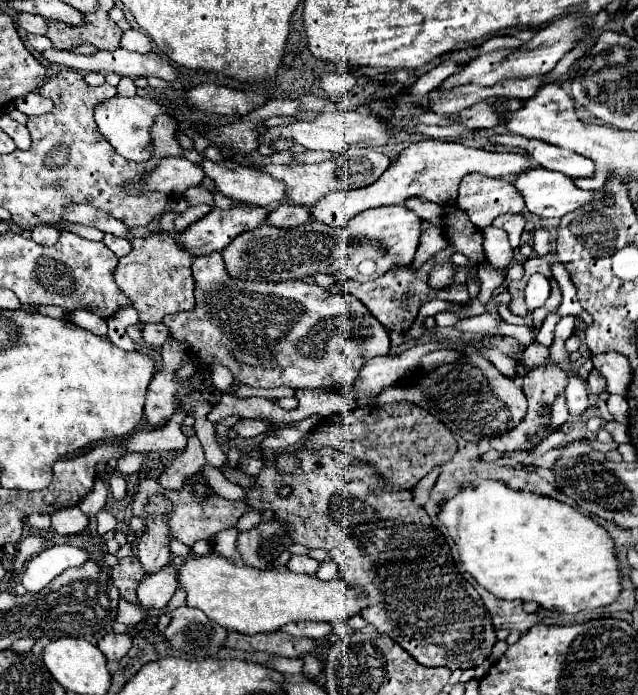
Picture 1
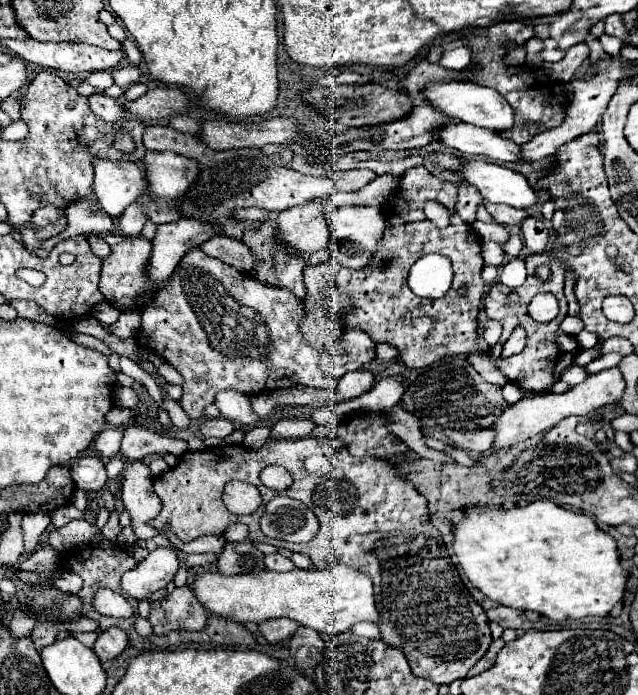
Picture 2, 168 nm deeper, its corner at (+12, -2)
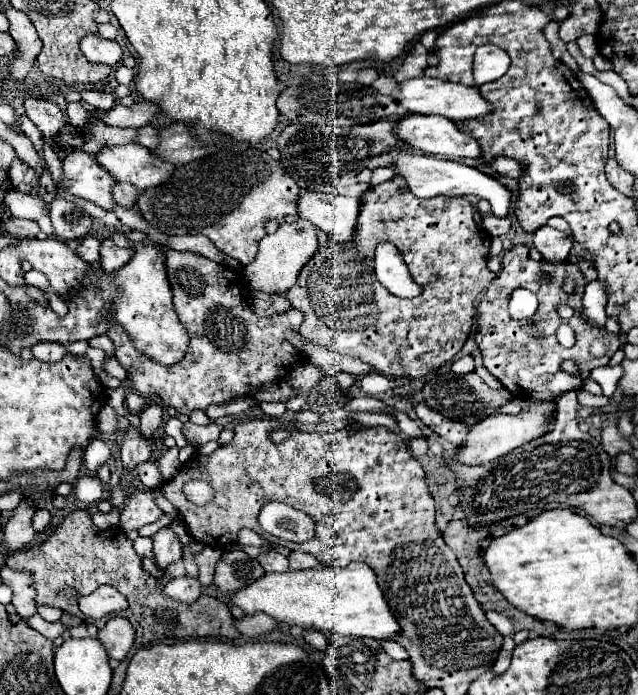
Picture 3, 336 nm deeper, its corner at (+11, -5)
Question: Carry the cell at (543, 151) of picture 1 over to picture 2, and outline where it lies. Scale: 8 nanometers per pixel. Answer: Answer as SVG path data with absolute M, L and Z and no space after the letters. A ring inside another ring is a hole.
M448 123L440 131L440 141L466 157L484 155L500 163L526 163L522 157L522 149L516 143L498 137L496 131L472 127L468 123Z

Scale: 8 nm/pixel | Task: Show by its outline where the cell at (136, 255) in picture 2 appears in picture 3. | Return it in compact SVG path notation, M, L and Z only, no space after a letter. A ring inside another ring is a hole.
M109 238L101 242L101 260L99 260L99 264L105 272L119 270L121 266L125 266L131 260L131 256L133 256L131 248L119 248Z

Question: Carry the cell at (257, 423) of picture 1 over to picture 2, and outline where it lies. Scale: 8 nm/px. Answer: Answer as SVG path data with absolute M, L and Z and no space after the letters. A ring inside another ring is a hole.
M224 417L206 419L200 425L200 431L202 431L204 437L228 437L234 431L234 423L228 421L228 419L224 419Z

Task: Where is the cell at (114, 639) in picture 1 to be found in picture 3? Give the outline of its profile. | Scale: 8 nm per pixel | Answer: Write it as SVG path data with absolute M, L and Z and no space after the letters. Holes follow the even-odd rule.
M111 618L101 630L99 640L103 642L109 658L123 660L133 646L135 630L127 618Z

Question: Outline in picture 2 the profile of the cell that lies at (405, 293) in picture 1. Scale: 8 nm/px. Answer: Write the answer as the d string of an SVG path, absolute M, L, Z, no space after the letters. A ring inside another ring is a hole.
M424 165L412 167L402 175L400 191L390 199L382 211L390 223L384 239L378 243L374 259L360 271L344 269L336 259L328 259L314 267L304 269L306 283L306 311L308 319L302 323L304 337L316 349L328 351L330 355L340 353L340 337L348 327L358 327L366 331L376 343L386 341L394 345L402 361L412 367L426 367L446 355L468 355L478 347L478 309L480 297L484 293L482 283L482 257L480 257L480 237L452 211L452 221L446 229L438 229L424 215L424 205L434 199L444 203L448 209L456 207L456 185L438 179ZM429 253L438 253L450 259L454 277L450 291L444 299L424 299L410 291L406 285L408 271L416 259ZM466 285L466 295L456 295L456 289Z

